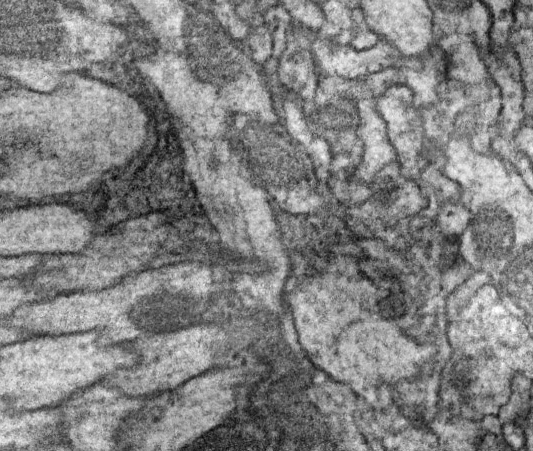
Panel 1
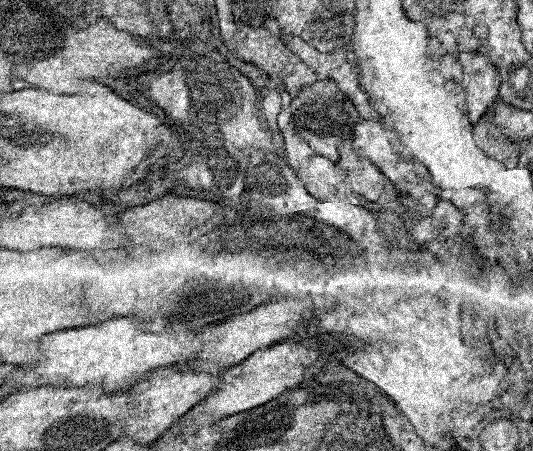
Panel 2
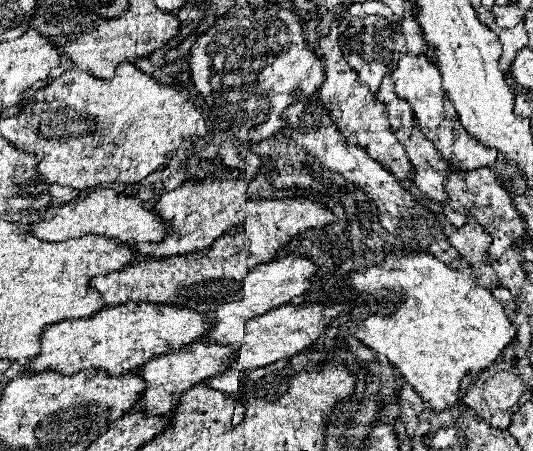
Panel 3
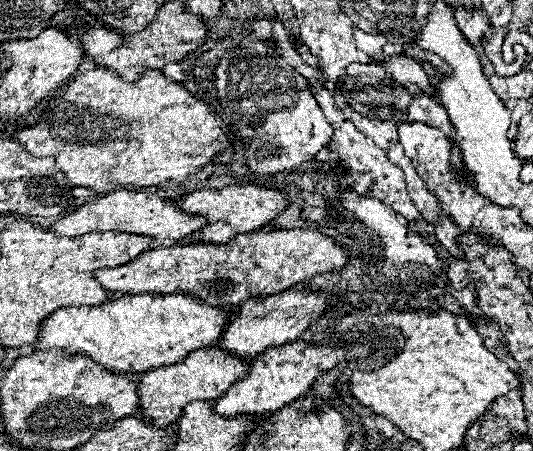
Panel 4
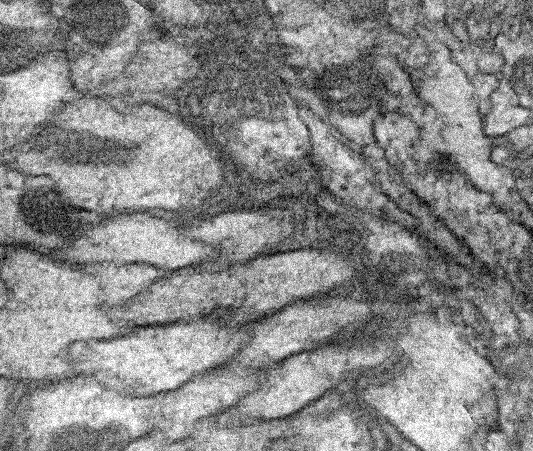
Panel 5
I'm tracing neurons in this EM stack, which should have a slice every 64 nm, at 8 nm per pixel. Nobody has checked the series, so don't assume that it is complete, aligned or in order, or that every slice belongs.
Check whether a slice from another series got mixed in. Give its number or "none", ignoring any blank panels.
none

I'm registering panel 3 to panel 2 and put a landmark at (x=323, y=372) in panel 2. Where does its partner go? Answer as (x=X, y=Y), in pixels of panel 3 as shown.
(x=323, y=339)

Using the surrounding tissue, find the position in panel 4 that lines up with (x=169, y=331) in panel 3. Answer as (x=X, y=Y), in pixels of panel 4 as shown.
(x=163, y=333)

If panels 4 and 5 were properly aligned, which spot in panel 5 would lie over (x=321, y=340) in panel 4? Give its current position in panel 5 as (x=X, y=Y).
(x=325, y=348)

